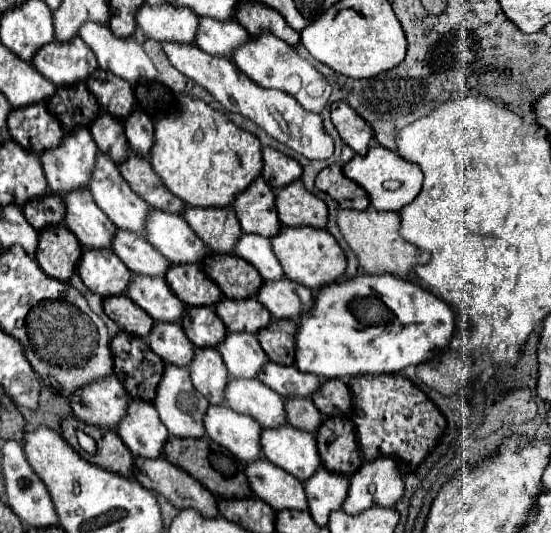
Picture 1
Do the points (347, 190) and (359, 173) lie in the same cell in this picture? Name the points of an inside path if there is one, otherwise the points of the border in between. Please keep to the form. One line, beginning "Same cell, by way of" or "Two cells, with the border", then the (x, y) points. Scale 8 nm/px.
Two cells, with the border (342, 165), (344, 175), (348, 176), (350, 181), (357, 183), (359, 188), (364, 189), (367, 193), (371, 206)

